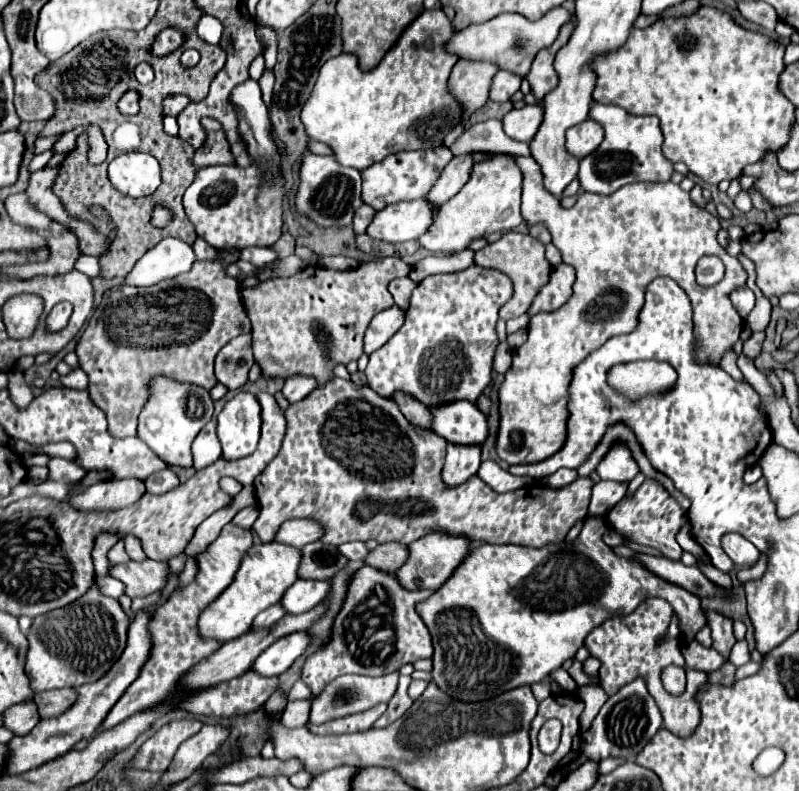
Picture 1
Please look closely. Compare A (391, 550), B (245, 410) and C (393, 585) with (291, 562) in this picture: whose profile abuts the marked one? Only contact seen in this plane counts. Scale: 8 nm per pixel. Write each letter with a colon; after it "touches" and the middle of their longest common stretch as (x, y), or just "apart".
A: apart
B: apart
C: apart

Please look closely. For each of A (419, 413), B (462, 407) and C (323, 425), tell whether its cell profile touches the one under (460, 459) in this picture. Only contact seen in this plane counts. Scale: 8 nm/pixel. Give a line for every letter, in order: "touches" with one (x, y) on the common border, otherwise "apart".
A: apart
B: touches (463, 446)
C: touches (441, 472)

